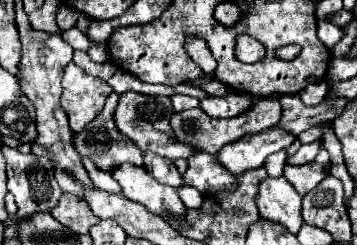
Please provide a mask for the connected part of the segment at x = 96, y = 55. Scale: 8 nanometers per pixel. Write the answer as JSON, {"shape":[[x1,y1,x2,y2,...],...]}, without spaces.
{"shape":[[91,44,89,50,87,50,89,58,93,62,105,62,109,60,109,52,107,52,107,44]]}

